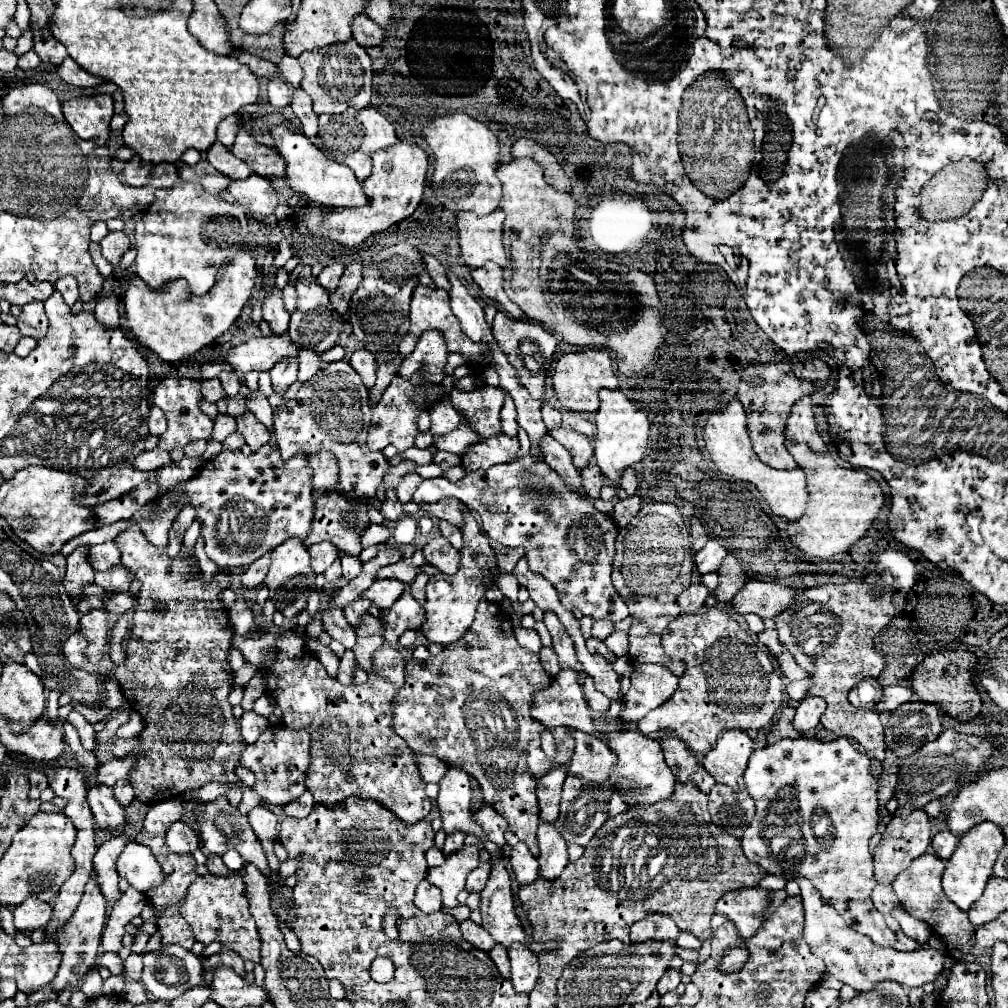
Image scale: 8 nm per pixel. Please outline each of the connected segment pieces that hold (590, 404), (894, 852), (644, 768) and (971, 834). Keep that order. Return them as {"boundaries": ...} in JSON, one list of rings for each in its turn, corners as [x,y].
{"boundaries":[[[[606,349],[602,351],[576,351],[576,353],[564,353],[558,357],[560,369],[556,369],[556,377],[560,377],[560,409],[568,411],[596,411],[600,405],[598,391],[602,387],[606,389],[618,389],[618,379],[612,367],[610,353]]],[[[912,805],[900,807],[892,815],[892,821],[884,831],[884,839],[880,841],[880,845],[874,851],[874,875],[876,875],[876,881],[882,883],[882,885],[892,883],[902,871],[908,869],[908,865],[916,857],[920,857],[920,855],[924,855],[928,851],[930,841],[932,841],[932,823],[930,823],[930,817],[926,815],[926,811],[924,809],[912,809]]],[[[638,729],[612,731],[612,733],[608,733],[608,739],[610,739],[608,747],[618,753],[618,763],[616,763],[614,771],[610,773],[610,781],[620,791],[624,801],[628,803],[628,809],[636,807],[636,805],[650,805],[650,803],[668,799],[672,795],[676,779],[664,761],[660,741],[646,737]]],[[[980,823],[972,827],[966,835],[962,835],[954,855],[948,859],[944,875],[942,875],[942,887],[950,901],[954,901],[960,909],[968,911],[974,901],[978,901],[984,893],[984,885],[992,877],[992,865],[998,857],[998,851],[1006,845],[1006,837],[1002,829],[996,823]]]]}

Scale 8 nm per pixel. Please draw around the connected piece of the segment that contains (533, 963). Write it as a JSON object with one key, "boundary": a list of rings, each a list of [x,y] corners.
{"boundary":[[[522,943],[510,945],[508,957],[510,957],[510,967],[512,967],[510,981],[514,989],[520,993],[530,993],[538,979],[538,957]]]}

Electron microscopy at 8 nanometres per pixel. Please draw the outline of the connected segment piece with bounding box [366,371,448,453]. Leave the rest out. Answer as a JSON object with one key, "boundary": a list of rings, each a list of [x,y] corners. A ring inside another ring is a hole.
{"boundary":[[[422,371],[416,375],[416,377],[410,377],[410,379],[404,379],[404,377],[398,377],[394,375],[394,379],[390,381],[390,385],[386,387],[386,391],[382,393],[382,399],[374,405],[372,409],[372,425],[368,429],[368,449],[372,451],[382,451],[386,445],[394,445],[400,453],[414,447],[414,439],[418,435],[418,425],[416,425],[416,419],[422,411],[428,411],[436,401],[444,399],[448,395],[448,391],[444,389],[444,385],[440,383],[430,383],[424,379]],[[416,389],[422,389],[426,391],[426,401],[424,403],[416,403],[414,401],[414,393]]]}

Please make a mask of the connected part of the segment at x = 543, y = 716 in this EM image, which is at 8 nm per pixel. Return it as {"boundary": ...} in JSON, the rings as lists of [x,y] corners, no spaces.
{"boundary":[[[560,671],[552,679],[550,689],[534,695],[532,717],[546,727],[576,727],[604,743],[608,741],[604,733],[596,730],[590,719],[590,709],[580,689],[580,673],[576,671]]]}

